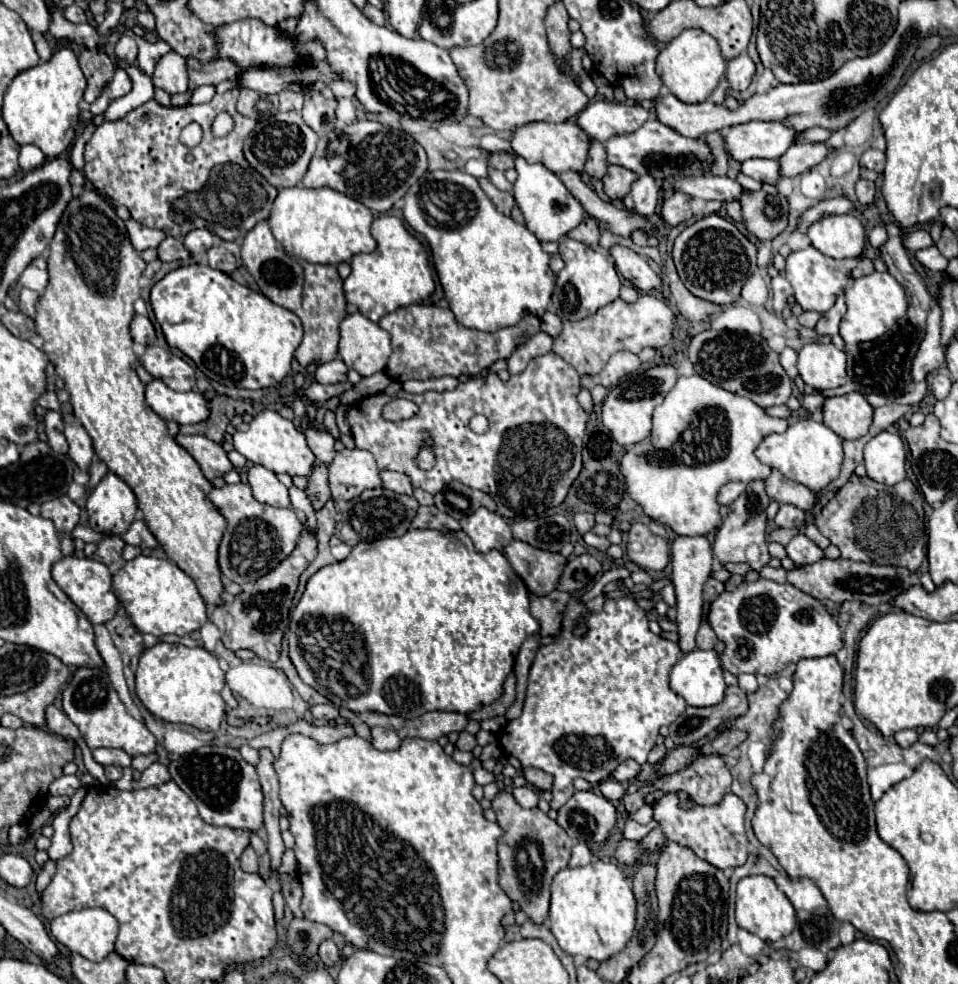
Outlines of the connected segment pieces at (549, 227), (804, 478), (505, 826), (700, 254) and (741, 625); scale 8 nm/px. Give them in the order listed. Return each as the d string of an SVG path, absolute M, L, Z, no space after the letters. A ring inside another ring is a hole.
M494 134L482 136L480 138L480 146L482 148L490 146L490 150L496 150L498 146L504 146L502 150L506 150L506 152L510 152L514 156L514 166L516 166L518 178L514 182L512 194L514 194L516 206L520 208L520 212L524 216L526 228L530 232L534 232L540 242L558 242L562 236L566 236L570 230L574 230L582 222L582 218L586 216L582 204L568 192L568 188L564 188L564 184L558 180L558 176L554 172L550 172L542 164L528 164L522 156L518 156L512 150L512 146L510 146L508 140L498 138Z
M808 416L798 418L798 422L788 426L782 434L766 436L756 450L756 456L770 468L782 472L788 480L804 484L814 492L824 490L832 480L838 478L844 460L842 440L828 426L824 426L822 422L814 422Z
M500 792L492 800L492 810L498 816L498 826L504 830L498 838L498 884L512 902L520 904L520 910L524 910L532 922L542 924L548 918L552 878L568 866L574 840L540 808L522 808L510 792Z
M710 214L688 226L674 242L674 264L684 286L712 304L734 304L740 298L744 282L756 270L756 244L750 242L732 222Z
M758 578L754 582L742 582L734 592L722 592L710 604L708 622L718 634L718 638L726 644L720 662L734 676L748 672L748 674L762 674L772 678L774 674L788 672L788 666L796 664L802 658L830 656L842 648L842 630L836 624L836 620L826 612L826 608L816 598L804 594L802 590L794 588L788 582L778 584L766 578Z

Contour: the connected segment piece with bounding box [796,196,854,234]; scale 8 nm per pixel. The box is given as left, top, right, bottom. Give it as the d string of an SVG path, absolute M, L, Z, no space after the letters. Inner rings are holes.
M840 196L840 198L828 198L828 200L820 200L816 206L808 208L808 210L806 210L806 212L800 216L796 230L798 230L800 234L806 234L806 232L808 232L808 228L810 228L810 226L812 226L816 220L820 220L820 218L824 218L824 216L850 214L852 210L854 210L852 202L850 202L848 198L844 198L844 196Z

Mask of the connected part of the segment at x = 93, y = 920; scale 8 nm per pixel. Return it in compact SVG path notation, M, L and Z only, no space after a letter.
M84 908L78 912L62 914L56 920L52 920L50 932L52 932L54 940L62 942L72 952L76 952L92 962L100 962L100 960L104 960L104 956L108 956L114 950L114 942L118 936L118 920L104 908Z

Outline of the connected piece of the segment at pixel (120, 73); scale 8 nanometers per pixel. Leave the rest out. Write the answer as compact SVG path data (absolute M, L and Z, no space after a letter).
M118 68L116 74L114 74L114 80L108 84L108 88L102 92L102 96L90 106L90 112L92 112L94 116L96 116L96 114L102 114L110 102L126 96L130 90L132 90L132 82L130 82L128 74L126 74L122 68Z

